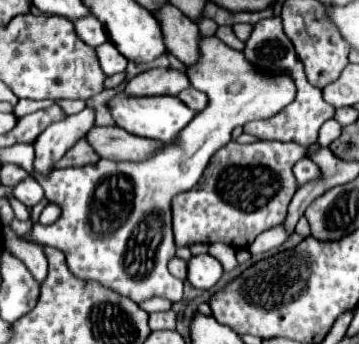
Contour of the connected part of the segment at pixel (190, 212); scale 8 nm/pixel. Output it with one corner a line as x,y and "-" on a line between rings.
231,140
219,152
213,154
205,174
203,184
197,188
175,196
173,200
173,232
177,246
191,246
197,242
213,244
223,242
233,248
249,248
249,244
267,228
279,226
285,220
287,206
297,190
295,176
291,172
293,164
301,158
311,156
321,146
315,142
311,146
301,146
295,142
253,142
253,144
239,144

